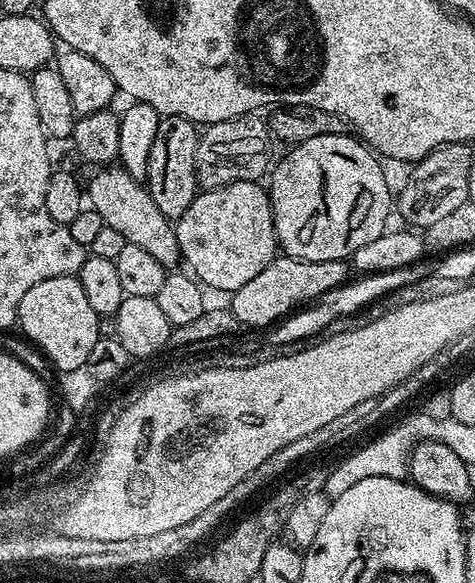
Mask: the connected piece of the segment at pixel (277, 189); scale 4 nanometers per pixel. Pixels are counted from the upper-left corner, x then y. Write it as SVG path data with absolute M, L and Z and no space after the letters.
M352 134L328 135L327 137L311 137L311 141L303 141L290 146L289 151L281 159L281 164L274 166L271 171L273 180L267 183L269 201L273 204L273 220L275 221L275 233L277 234L278 248L290 259L302 259L303 261L335 261L336 259L348 260L355 253L355 249L360 249L362 245L368 245L375 241L387 229L385 223L391 215L391 191L389 195L389 183L385 180L385 171L380 167L378 156L370 148L361 142L360 138Z

